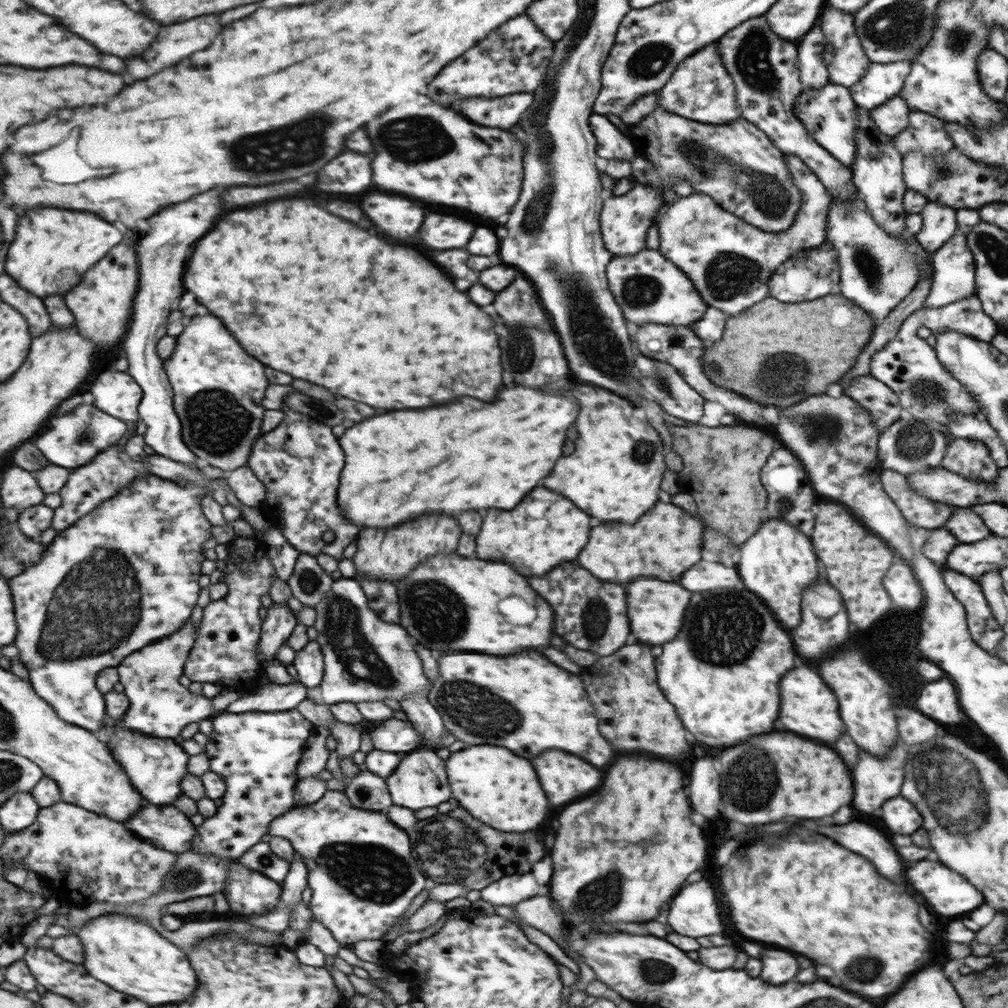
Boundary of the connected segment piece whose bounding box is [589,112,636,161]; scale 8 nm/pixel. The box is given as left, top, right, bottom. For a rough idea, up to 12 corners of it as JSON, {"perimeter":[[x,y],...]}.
{"perimeter":[[591,113],[597,154],[630,161],[636,148],[605,115]]}

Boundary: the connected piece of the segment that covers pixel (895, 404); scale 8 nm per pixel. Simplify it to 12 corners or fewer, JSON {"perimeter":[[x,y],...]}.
{"perimeter":[[872,376],[845,394],[869,413],[877,434],[903,415],[898,395]]}

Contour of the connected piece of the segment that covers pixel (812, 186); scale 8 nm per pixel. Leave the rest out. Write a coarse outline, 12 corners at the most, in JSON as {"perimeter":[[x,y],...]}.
{"perimeter":[[801,159],[783,233],[693,192],[663,202],[658,250],[727,316],[771,298],[767,280],[826,241],[831,194]]}

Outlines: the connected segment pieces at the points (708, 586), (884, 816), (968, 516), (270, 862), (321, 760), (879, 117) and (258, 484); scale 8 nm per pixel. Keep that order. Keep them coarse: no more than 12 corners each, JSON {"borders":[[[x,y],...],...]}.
{"borders":[[[699,562],[683,574],[691,592],[731,588],[740,579],[734,567]],[[898,795],[881,806],[881,822],[895,834],[913,834],[921,816]],[[955,507],[947,520],[959,542],[977,542],[989,536],[975,511]],[[269,842],[251,847],[239,861],[281,884],[291,863]],[[315,727],[315,738],[303,754],[299,778],[327,768],[331,751],[325,739],[331,733]],[[899,95],[868,112],[890,137],[908,125],[910,110]],[[249,464],[231,471],[227,482],[246,506],[260,508],[267,485]]]}

